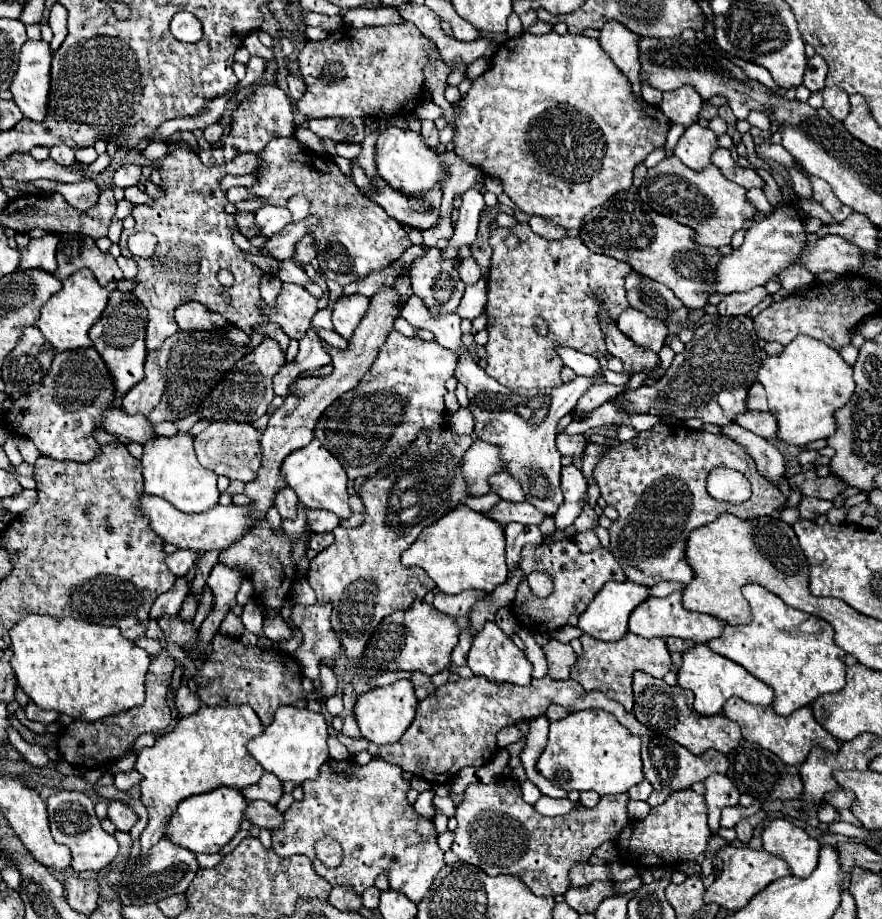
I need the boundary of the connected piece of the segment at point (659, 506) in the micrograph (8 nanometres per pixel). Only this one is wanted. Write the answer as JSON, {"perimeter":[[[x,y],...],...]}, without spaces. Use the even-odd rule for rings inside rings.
{"perimeter":[[[657,424],[647,432],[639,432],[629,442],[621,442],[617,446],[611,446],[601,460],[597,462],[595,470],[595,480],[599,482],[601,496],[609,506],[613,506],[619,512],[619,518],[613,522],[609,528],[611,534],[611,554],[623,568],[625,576],[631,582],[645,584],[645,586],[655,586],[663,580],[675,580],[689,584],[693,580],[693,570],[685,562],[685,542],[691,530],[705,526],[713,522],[721,512],[731,512],[739,518],[755,518],[755,516],[769,516],[773,510],[777,510],[781,504],[787,502],[787,498],[763,476],[757,474],[755,470],[755,460],[747,456],[745,448],[737,444],[735,440],[723,436],[723,434],[711,434],[711,432],[701,432],[701,430],[691,430],[691,428],[681,428],[681,426],[667,426],[667,424]],[[713,468],[733,468],[741,472],[751,486],[753,486],[753,496],[747,502],[741,504],[729,504],[721,502],[709,496],[705,484],[707,476]]]}

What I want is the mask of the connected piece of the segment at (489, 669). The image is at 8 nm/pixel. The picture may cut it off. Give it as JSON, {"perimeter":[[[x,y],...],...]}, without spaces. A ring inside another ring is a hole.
{"perimeter":[[[487,622],[483,630],[473,638],[473,646],[467,654],[467,666],[481,676],[487,676],[493,682],[511,682],[519,686],[527,686],[531,682],[533,664],[527,660],[525,652],[513,644],[513,640],[495,624]]]}

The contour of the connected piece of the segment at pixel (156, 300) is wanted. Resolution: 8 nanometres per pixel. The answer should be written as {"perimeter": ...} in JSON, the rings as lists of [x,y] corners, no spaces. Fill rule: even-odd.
{"perimeter":[[[173,148],[161,162],[161,184],[159,190],[163,192],[161,198],[153,198],[151,204],[139,204],[133,208],[135,228],[123,230],[119,246],[123,256],[135,258],[139,264],[139,276],[137,276],[137,288],[133,294],[137,300],[143,302],[143,306],[149,312],[149,324],[147,324],[147,350],[159,348],[165,338],[173,336],[177,332],[177,324],[173,318],[173,312],[183,302],[201,302],[209,310],[219,312],[227,322],[235,324],[247,334],[253,334],[255,324],[267,322],[267,316],[263,314],[263,308],[259,308],[261,302],[261,276],[265,274],[257,264],[249,262],[245,252],[235,246],[233,234],[237,232],[235,216],[225,212],[227,196],[221,188],[223,176],[243,176],[251,174],[259,168],[261,160],[255,152],[239,154],[237,158],[229,160],[225,166],[205,166],[199,156],[189,148]],[[133,232],[151,232],[157,236],[159,244],[155,250],[155,256],[145,260],[139,256],[133,256],[127,248],[127,236]],[[219,270],[229,270],[235,278],[233,286],[229,288],[231,302],[225,302],[221,298],[221,292],[225,290],[221,282],[217,280]]]}

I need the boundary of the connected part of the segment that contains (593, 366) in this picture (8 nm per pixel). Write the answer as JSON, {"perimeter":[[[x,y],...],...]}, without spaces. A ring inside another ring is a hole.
{"perimeter":[[[557,346],[557,352],[559,352],[559,358],[563,360],[565,366],[573,368],[575,374],[581,374],[581,376],[593,376],[593,372],[597,372],[601,366],[599,366],[599,360],[595,356],[589,356],[589,354],[583,354],[575,348],[569,348],[569,346]]]}

